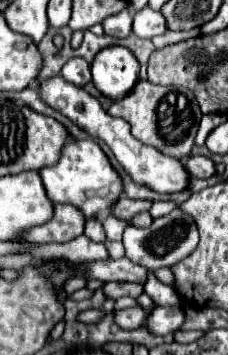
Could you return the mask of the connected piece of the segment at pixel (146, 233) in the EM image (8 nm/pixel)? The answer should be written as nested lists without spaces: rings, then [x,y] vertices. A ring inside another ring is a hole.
[[[176,208],[170,214],[156,218],[152,222],[152,226],[148,226],[148,228],[138,228],[134,224],[128,224],[124,230],[124,236],[122,236],[122,244],[124,244],[128,260],[154,272],[156,268],[162,268],[162,266],[170,268],[172,264],[186,258],[198,244],[198,230],[196,230],[194,220],[190,218],[190,222],[188,222],[188,214],[180,212],[180,208]]]

